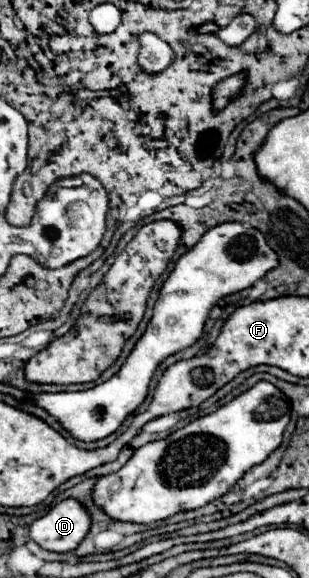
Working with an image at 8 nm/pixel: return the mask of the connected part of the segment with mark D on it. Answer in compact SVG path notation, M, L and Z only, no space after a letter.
M66 499L30 525L30 537L46 551L74 551L90 531L90 513L82 503Z

